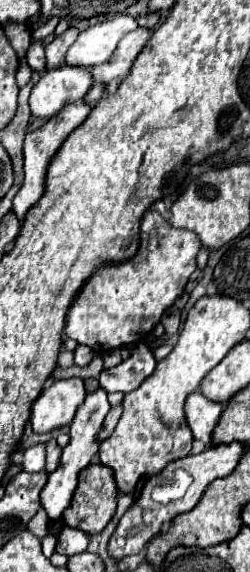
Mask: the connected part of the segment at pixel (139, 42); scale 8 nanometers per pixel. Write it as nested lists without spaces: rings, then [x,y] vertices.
[[[135,29],[133,33],[125,35],[121,39],[121,43],[117,45],[113,57],[105,63],[105,65],[93,65],[89,69],[93,83],[103,83],[105,89],[115,89],[129,73],[133,61],[137,59],[137,55],[141,53],[141,49],[147,45],[151,37],[149,29]]]

